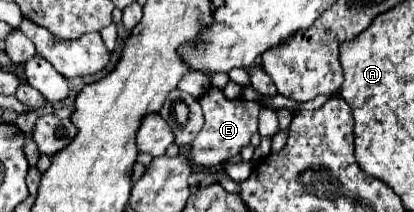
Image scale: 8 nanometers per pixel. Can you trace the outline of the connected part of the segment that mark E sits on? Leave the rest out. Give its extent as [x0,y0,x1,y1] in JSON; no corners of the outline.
[190,88,260,166]

